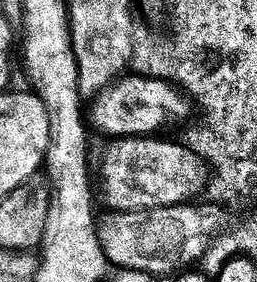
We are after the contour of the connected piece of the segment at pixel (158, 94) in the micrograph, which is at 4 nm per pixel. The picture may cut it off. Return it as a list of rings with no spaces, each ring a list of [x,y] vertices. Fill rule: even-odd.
[[[133,75],[119,79],[116,86],[105,88],[99,96],[93,97],[91,104],[94,105],[88,108],[93,127],[95,124],[100,131],[107,132],[110,138],[153,137],[162,132],[161,128],[169,124],[182,124],[189,118],[192,101],[181,88],[166,80],[151,80],[149,76]]]

